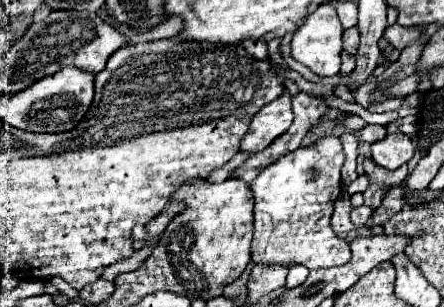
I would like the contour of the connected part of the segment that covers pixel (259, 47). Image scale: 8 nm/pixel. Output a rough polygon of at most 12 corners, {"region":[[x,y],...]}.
{"region":[[252,38],[242,40],[246,50],[256,58],[266,58],[266,44]]}

